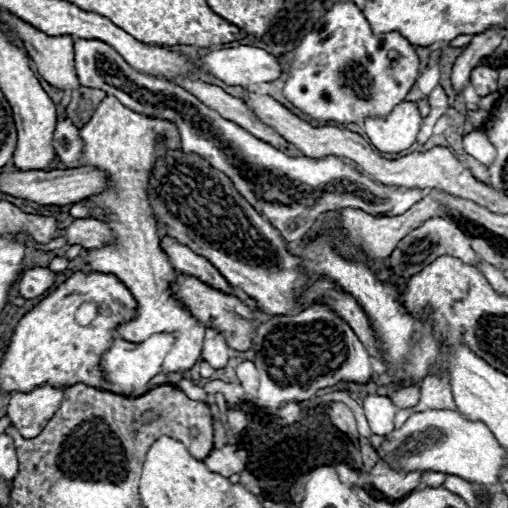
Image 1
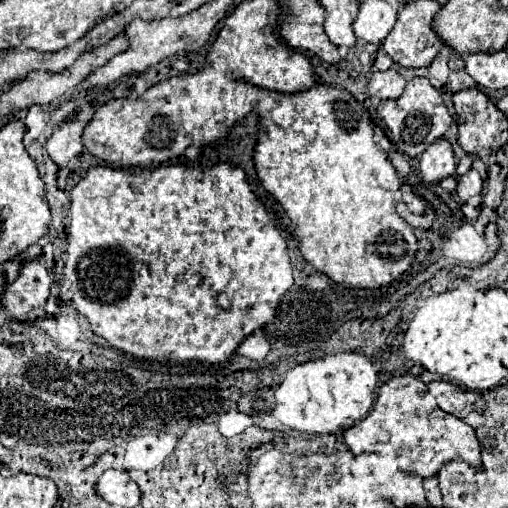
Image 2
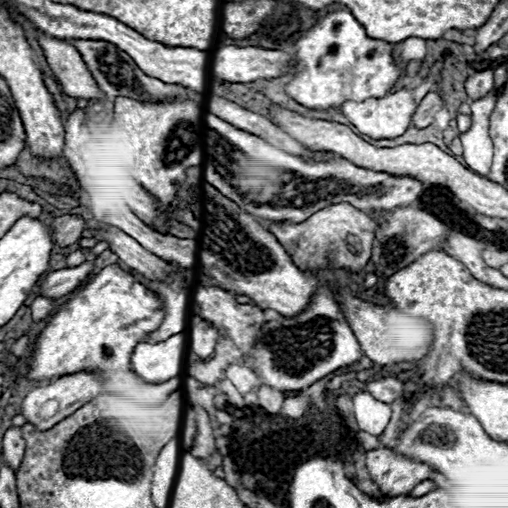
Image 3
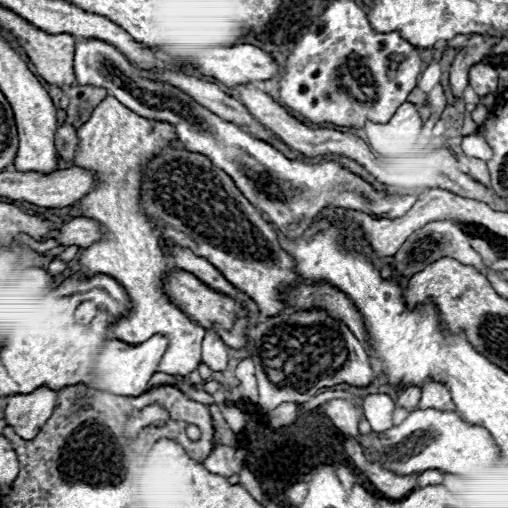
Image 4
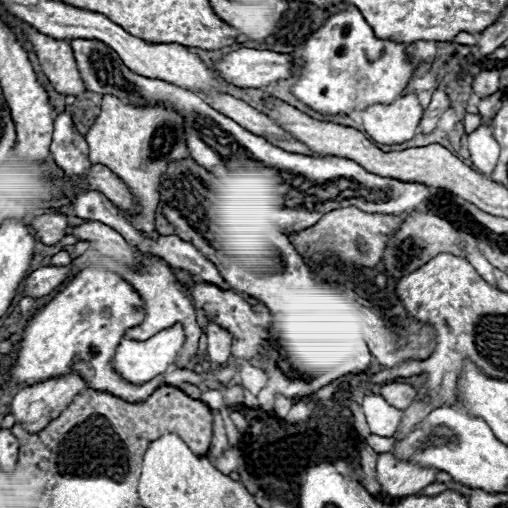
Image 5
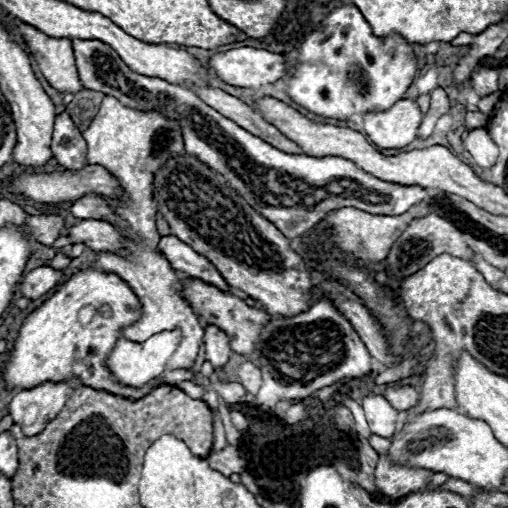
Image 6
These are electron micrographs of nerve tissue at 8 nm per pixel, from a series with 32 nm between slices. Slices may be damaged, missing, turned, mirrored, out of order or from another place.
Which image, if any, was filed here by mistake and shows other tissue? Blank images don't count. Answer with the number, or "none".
2

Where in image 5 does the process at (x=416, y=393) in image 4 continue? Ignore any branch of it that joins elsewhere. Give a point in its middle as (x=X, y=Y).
(x=402, y=396)

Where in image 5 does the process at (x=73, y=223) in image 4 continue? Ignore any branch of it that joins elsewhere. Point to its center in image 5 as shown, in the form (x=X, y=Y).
(x=102, y=238)

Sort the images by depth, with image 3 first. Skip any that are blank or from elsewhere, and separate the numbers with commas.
3, 5, 6, 1, 4

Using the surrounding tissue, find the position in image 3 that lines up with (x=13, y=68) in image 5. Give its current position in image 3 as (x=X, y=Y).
(x=19, y=69)

